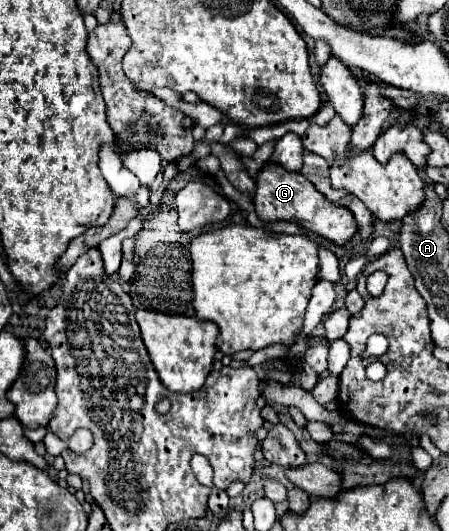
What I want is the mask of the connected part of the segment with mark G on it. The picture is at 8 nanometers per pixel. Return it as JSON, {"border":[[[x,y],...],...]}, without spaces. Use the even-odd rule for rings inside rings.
{"border":[[[265,163],[265,167],[259,171],[253,205],[255,205],[259,219],[265,223],[279,221],[279,219],[295,221],[295,223],[303,225],[305,229],[311,229],[319,237],[329,239],[337,245],[347,243],[353,237],[353,233],[357,231],[355,217],[347,207],[341,207],[341,205],[335,205],[333,201],[329,201],[323,193],[319,193],[315,189],[315,185],[303,173],[297,173],[297,171],[291,173],[277,163]]]}

